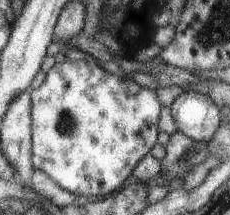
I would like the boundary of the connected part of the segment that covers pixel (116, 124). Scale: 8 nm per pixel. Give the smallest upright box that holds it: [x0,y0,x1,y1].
[30,59,160,199]

